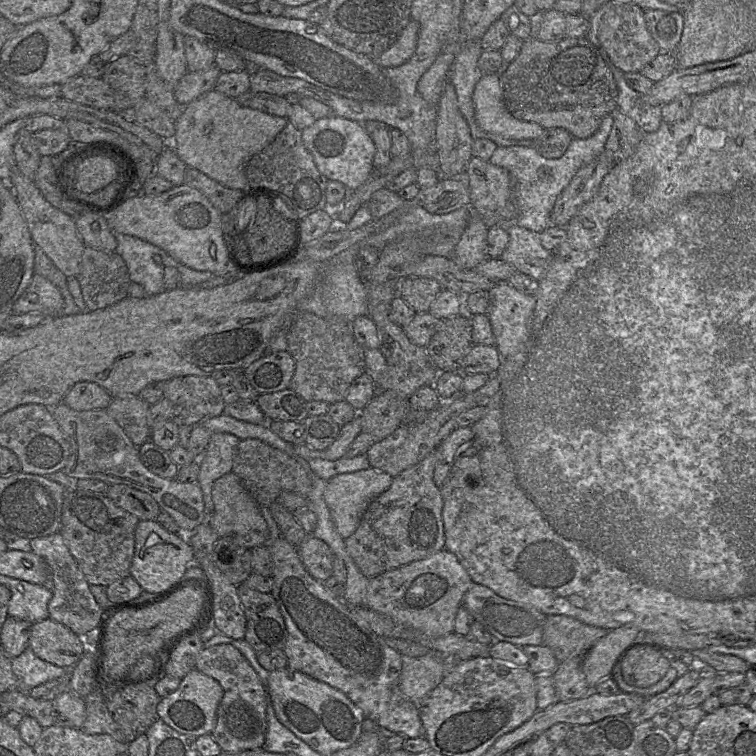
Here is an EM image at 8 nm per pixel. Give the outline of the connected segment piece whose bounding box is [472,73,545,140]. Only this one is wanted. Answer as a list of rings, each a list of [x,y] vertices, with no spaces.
[[[484,74],[473,91],[475,120],[486,132],[507,139],[535,140],[545,129],[538,123],[515,118],[506,108],[500,75]]]

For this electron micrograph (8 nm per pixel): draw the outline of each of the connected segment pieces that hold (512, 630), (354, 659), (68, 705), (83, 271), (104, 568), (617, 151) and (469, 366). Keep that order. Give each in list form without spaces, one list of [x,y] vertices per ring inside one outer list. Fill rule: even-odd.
[[[473,583],[465,594],[462,605],[495,641],[506,641],[519,647],[543,644],[543,624],[546,615],[530,605],[503,598],[492,589],[476,583]]]
[[[282,535],[270,539],[267,546],[273,559],[273,588],[270,593],[278,604],[287,628],[284,652],[288,659],[288,667],[343,692],[361,709],[365,718],[374,721],[380,729],[402,734],[406,738],[423,737],[425,731],[418,705],[406,699],[399,688],[402,655],[372,632],[359,617],[356,617],[352,613],[352,606],[334,596],[323,582],[314,579],[304,567],[297,548]]]
[[[70,689],[52,700],[55,711],[55,724],[79,729],[86,717],[86,707],[82,697]]]
[[[85,246],[79,271],[75,276],[80,284],[86,311],[95,311],[113,305],[128,296],[131,280],[123,258],[116,252],[103,252]]]
[[[67,488],[61,513],[62,535],[90,585],[109,586],[130,575],[135,551],[135,528],[140,520],[118,507],[106,493]]]
[[[616,108],[610,115],[614,123],[605,143],[605,151],[613,156],[613,162],[619,163],[633,155],[643,138],[643,131],[636,122]]]
[[[476,344],[461,359],[458,373],[463,375],[484,373],[494,375],[501,363],[501,355],[495,345]]]

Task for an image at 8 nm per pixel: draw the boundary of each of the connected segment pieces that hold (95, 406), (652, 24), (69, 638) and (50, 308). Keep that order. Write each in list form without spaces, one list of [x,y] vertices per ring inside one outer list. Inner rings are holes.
[[[80,381],[65,394],[62,402],[76,411],[107,409],[112,396],[100,385]]]
[[[647,9],[644,19],[661,52],[675,54],[684,29],[684,13]]]
[[[50,618],[32,624],[29,648],[40,659],[65,669],[71,669],[88,650],[83,636]]]
[[[34,273],[29,286],[13,304],[12,313],[42,313],[46,317],[57,317],[63,302],[59,289],[45,277]]]

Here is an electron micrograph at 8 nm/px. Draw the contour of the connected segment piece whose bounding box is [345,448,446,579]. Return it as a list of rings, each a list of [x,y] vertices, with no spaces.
[[[438,448],[393,478],[391,486],[371,501],[356,531],[345,544],[361,573],[374,578],[445,549],[443,498],[434,482]]]

